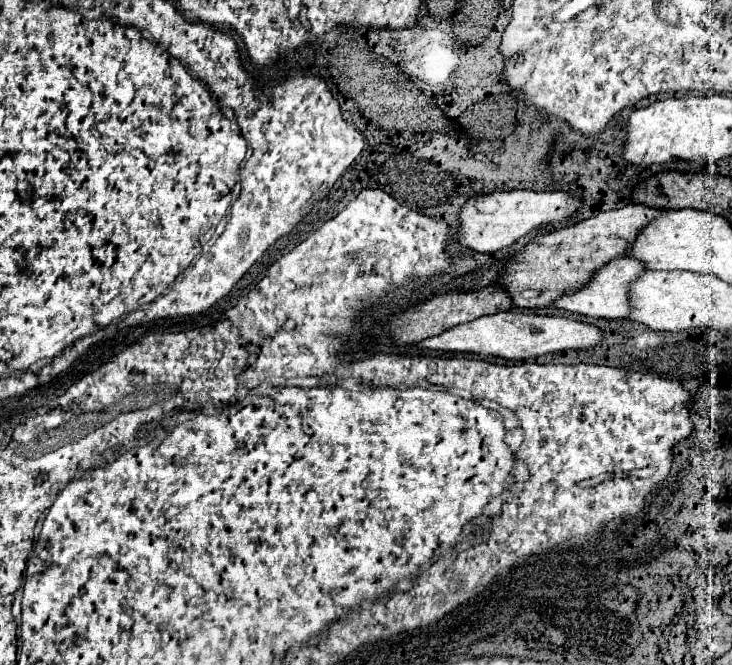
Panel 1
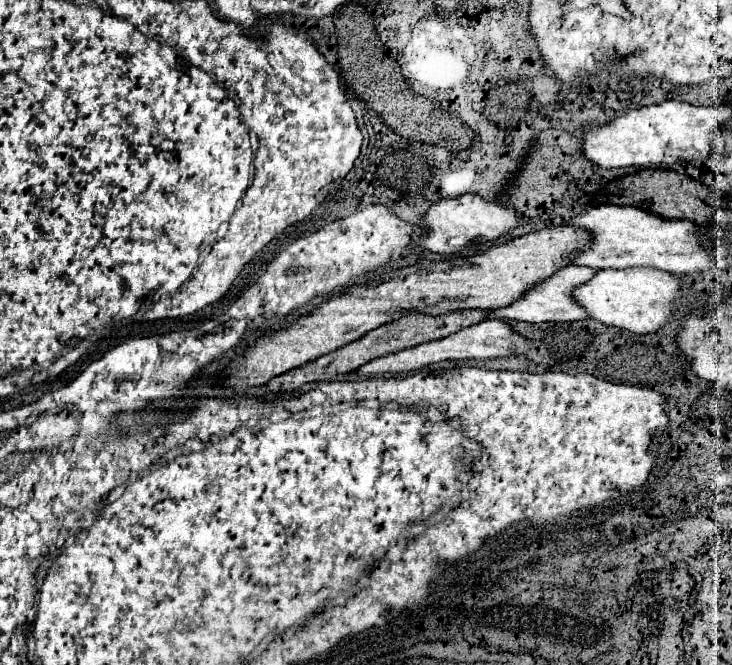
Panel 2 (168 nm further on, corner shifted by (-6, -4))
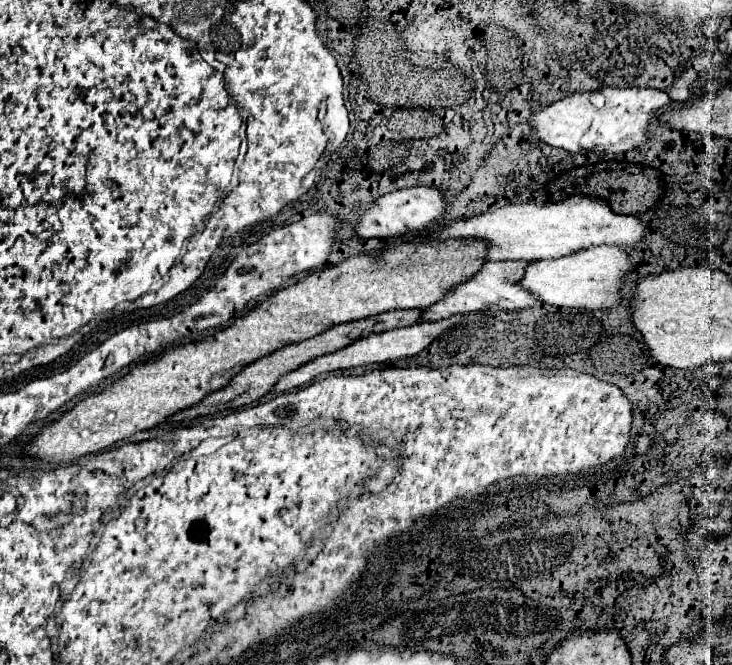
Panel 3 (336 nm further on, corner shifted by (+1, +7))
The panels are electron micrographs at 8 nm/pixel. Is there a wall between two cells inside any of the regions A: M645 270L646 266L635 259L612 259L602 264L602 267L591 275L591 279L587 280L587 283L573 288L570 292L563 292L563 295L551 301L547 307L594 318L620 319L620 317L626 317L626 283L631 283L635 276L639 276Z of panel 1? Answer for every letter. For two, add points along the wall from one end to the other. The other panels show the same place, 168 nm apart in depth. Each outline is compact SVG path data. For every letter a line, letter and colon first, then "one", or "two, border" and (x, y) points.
A: one

